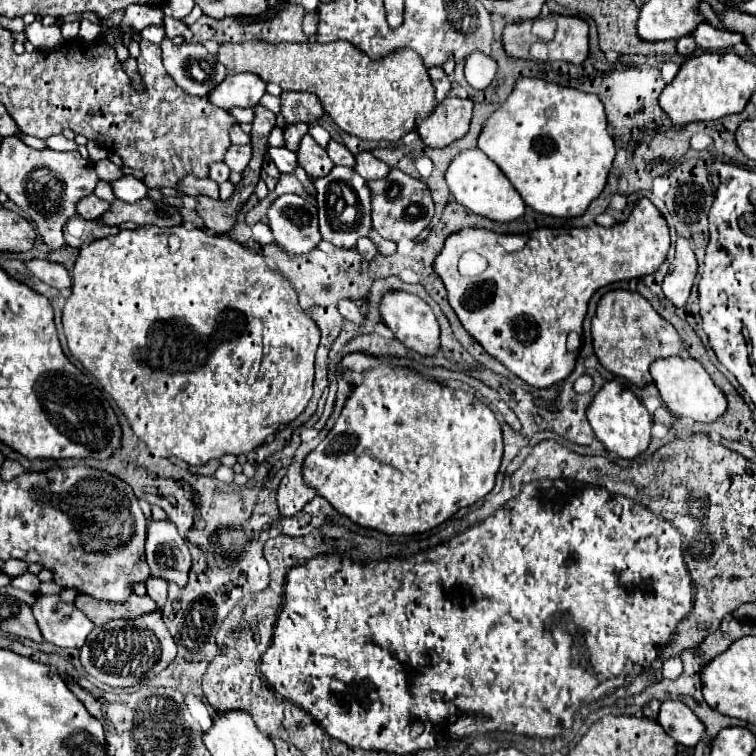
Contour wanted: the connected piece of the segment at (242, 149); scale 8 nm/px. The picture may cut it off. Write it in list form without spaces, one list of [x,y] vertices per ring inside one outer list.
[[[229,146],[225,152],[223,162],[233,170],[233,172],[243,172],[247,162],[251,160],[251,146]]]

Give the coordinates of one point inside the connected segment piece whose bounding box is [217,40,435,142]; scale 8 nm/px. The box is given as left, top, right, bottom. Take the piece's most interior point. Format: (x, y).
(374, 100)

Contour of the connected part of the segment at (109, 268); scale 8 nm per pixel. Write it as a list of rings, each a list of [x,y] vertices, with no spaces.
[[[183,225],[174,226],[172,228],[172,234],[180,238],[181,246],[179,246],[179,250],[171,252],[171,250],[169,250],[169,232],[171,232],[171,230],[159,228],[159,226],[141,226],[141,228],[137,228],[137,230],[121,230],[117,236],[107,236],[107,238],[103,238],[103,240],[95,240],[95,242],[91,242],[91,244],[83,244],[83,246],[79,248],[79,256],[77,256],[75,266],[73,266],[73,290],[71,290],[71,296],[67,298],[65,308],[63,308],[63,330],[65,330],[65,336],[67,336],[67,344],[69,344],[71,354],[83,364],[85,370],[89,370],[89,372],[101,382],[103,390],[117,402],[117,406],[119,406],[121,412],[125,414],[125,418],[127,418],[129,426],[133,428],[135,436],[137,436],[139,440],[143,440],[143,442],[147,444],[147,448],[149,448],[153,454],[159,454],[159,456],[163,456],[163,458],[177,456],[177,458],[181,458],[183,462],[187,462],[189,466],[205,466],[209,460],[213,460],[213,458],[221,460],[225,454],[235,454],[235,456],[239,456],[239,454],[249,454],[251,450],[255,450],[255,448],[259,448],[261,444],[265,444],[267,438],[273,436],[273,434],[279,430],[279,426],[285,426],[285,424],[293,422],[293,420],[307,408],[307,402],[309,402],[309,398],[311,398],[311,394],[313,394],[313,362],[315,362],[315,352],[317,352],[317,346],[319,346],[319,328],[317,328],[315,322],[301,310],[299,300],[297,300],[297,294],[295,294],[295,290],[291,288],[291,284],[289,284],[279,272],[275,272],[273,268],[269,268],[267,262],[265,262],[265,258],[261,258],[259,254],[249,252],[245,246],[237,244],[237,242],[231,240],[229,236],[212,236],[205,228],[188,230]]]

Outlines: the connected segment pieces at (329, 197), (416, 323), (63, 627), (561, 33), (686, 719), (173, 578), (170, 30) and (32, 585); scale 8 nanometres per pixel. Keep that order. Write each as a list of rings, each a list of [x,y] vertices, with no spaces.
[[[335,166],[327,176],[313,178],[313,186],[317,190],[319,228],[323,240],[335,246],[355,248],[355,242],[371,230],[371,192],[367,190],[367,182],[355,174],[353,168]]]
[[[391,288],[381,296],[379,314],[381,314],[383,324],[407,348],[411,348],[411,350],[415,350],[415,352],[419,352],[423,356],[433,356],[435,350],[439,348],[439,324],[437,324],[437,318],[433,314],[433,310],[427,306],[427,302],[423,302],[419,296]]]
[[[37,594],[31,610],[43,640],[61,648],[81,648],[87,634],[93,630],[93,622],[77,610],[75,604],[63,602],[59,596]]]
[[[553,14],[557,30],[553,40],[545,42],[549,48],[549,62],[563,60],[583,64],[589,56],[589,26],[583,18]]]
[[[667,700],[661,704],[657,722],[675,742],[691,748],[701,740],[701,734],[705,732],[699,718],[687,706],[675,700]]]
[[[149,520],[145,554],[151,576],[165,578],[167,582],[175,582],[179,586],[187,584],[191,554],[171,520]]]
[[[165,16],[163,18],[163,28],[165,28],[165,36],[167,38],[175,38],[175,36],[185,36],[185,40],[189,40],[191,38],[191,30],[181,22],[181,20],[177,20],[177,18],[169,18],[169,16]]]
[[[23,574],[23,576],[17,576],[17,578],[13,578],[11,580],[11,586],[15,586],[15,588],[21,588],[21,590],[25,590],[25,592],[37,592],[39,590],[39,578],[35,576],[35,574]]]

